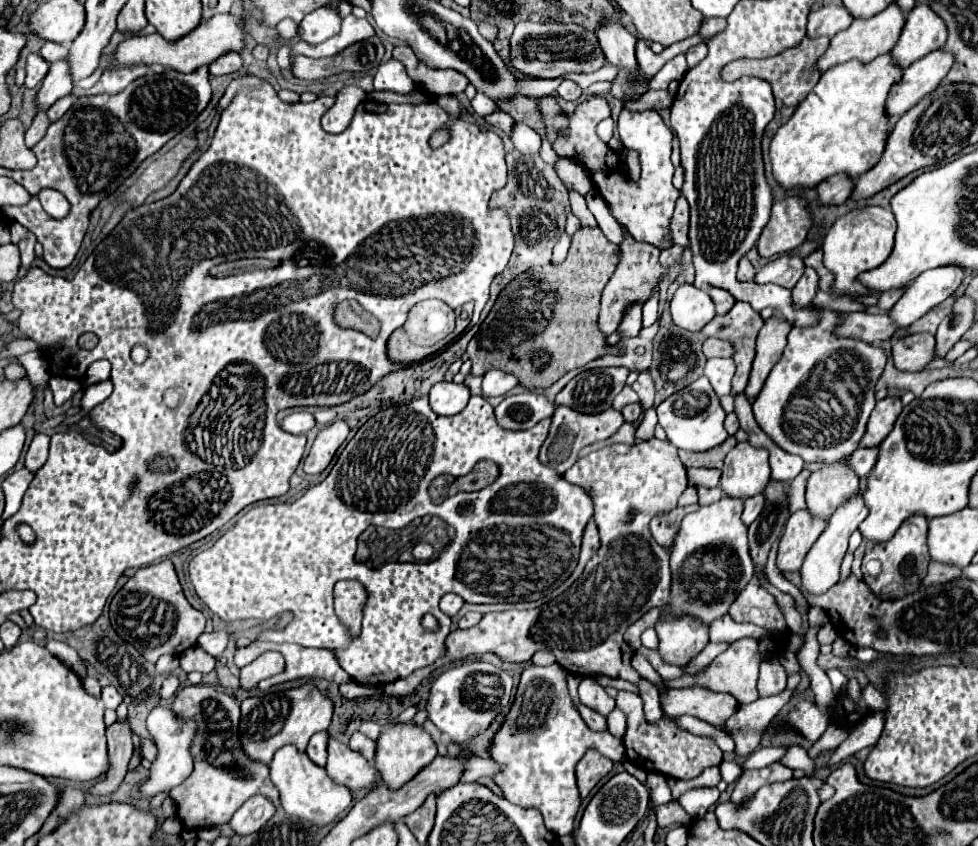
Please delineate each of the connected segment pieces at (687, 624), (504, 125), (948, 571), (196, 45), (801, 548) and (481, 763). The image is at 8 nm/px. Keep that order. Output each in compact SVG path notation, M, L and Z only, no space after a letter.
M696 618L658 620L658 654L666 664L686 666L708 644L708 626Z
M496 110L494 114L486 116L486 122L488 122L488 124L492 124L492 126L498 126L498 128L500 128L500 130L504 130L508 136L512 134L514 124L516 124L516 120L514 120L508 112L502 112L502 110Z
M930 562L928 574L924 578L924 586L934 586L934 584L944 584L944 582L952 582L952 578L960 578L962 570L956 566L948 566L948 564L938 564L938 562Z
M220 14L220 16L212 16L210 20L202 20L200 26L196 30L192 30L190 34L168 42L164 40L164 36L150 34L150 36L126 36L120 46L114 50L114 64L122 64L122 66L138 66L138 64L162 64L162 66L170 66L178 72L192 72L200 66L208 66L210 62L214 62L220 54L234 50L240 52L242 48L242 26L240 26L240 18L232 16L232 14Z
M808 510L794 512L784 528L784 536L778 546L776 566L780 572L798 572L808 550L818 540L826 522L814 520Z
M488 756L486 758L470 758L468 766L466 766L466 772L464 772L464 778L460 782L478 780L482 776L494 776L498 770L500 770L500 766Z

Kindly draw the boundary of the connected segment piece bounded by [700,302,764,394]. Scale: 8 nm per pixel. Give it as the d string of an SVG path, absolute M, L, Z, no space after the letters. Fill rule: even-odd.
M736 302L730 312L718 314L712 322L708 322L700 332L704 336L714 336L720 340L728 340L734 346L734 364L736 374L732 378L732 392L740 394L746 388L750 366L754 360L754 348L756 348L756 336L760 328L764 326L762 316L752 310L748 302Z

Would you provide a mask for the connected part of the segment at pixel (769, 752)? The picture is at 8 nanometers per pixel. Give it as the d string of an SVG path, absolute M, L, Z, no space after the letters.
M786 746L760 748L760 750L756 750L756 752L752 752L752 754L748 756L748 760L744 762L742 768L744 768L744 770L746 770L746 768L764 768L764 766L768 766L768 764L772 764L772 762L784 758L786 752L788 752Z

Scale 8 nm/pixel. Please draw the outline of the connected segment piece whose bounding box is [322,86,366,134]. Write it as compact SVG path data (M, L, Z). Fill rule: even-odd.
M344 86L336 94L334 106L322 116L322 128L330 134L342 132L348 122L352 120L352 114L356 112L356 106L366 98L366 92L358 86Z

